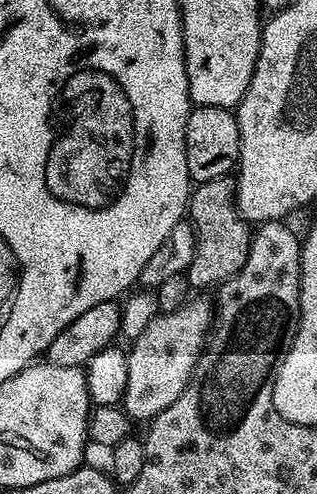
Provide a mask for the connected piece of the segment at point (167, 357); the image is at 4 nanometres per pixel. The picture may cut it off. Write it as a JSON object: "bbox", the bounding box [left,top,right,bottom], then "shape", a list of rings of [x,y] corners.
{"bbox":[123,298,214,422],"shape":[[[190,298],[174,312],[159,311],[151,318],[143,334],[132,341],[127,355],[127,390],[123,407],[130,421],[148,422],[154,420],[179,394],[191,378],[197,359],[205,351],[213,327],[214,305],[205,300]]]}

